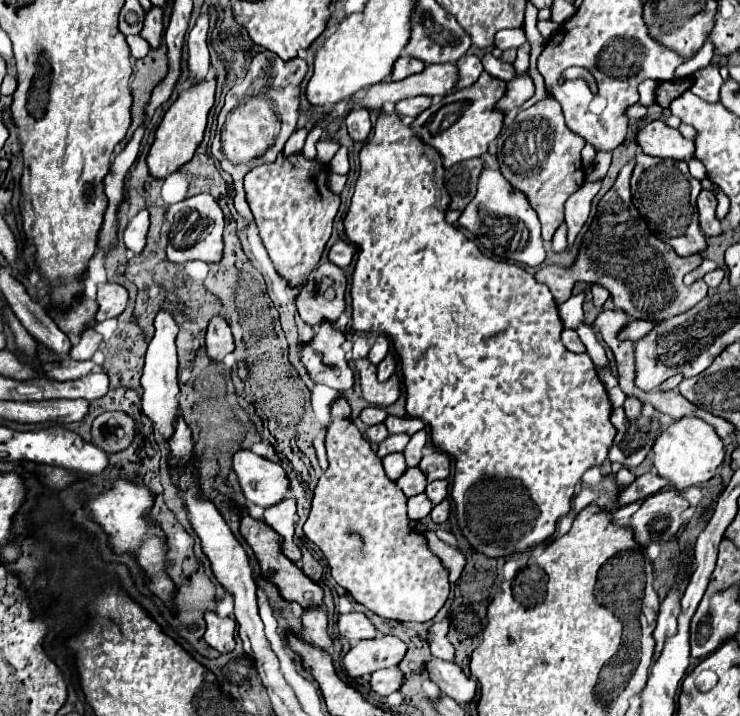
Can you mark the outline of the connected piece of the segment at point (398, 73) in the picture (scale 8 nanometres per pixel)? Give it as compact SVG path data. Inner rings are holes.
M401 55L397 61L395 61L395 67L393 67L393 73L391 73L391 79L405 79L413 73L419 73L423 71L423 61L415 59L415 57L407 57L407 55Z

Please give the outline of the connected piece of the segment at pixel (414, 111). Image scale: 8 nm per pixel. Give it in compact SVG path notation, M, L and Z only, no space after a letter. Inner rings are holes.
M413 97L413 99L405 99L405 101L399 101L395 105L395 113L401 115L401 117L417 117L423 109L427 109L427 105L431 105L431 97Z

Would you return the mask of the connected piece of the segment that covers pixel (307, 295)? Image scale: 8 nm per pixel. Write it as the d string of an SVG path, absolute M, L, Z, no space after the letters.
M323 261L323 265L311 273L311 279L297 289L295 307L299 317L309 325L317 325L323 319L335 323L345 311L345 289L345 271Z

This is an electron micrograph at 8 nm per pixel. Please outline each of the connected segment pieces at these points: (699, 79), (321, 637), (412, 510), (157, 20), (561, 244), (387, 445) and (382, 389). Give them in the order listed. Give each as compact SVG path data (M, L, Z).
M709 65L705 69L695 71L693 77L695 77L695 83L691 85L691 93L695 93L697 97L701 97L709 103L719 103L719 91L723 85L719 69Z
M311 605L303 611L301 615L301 623L303 623L303 631L301 635L305 637L305 641L315 643L317 647L331 647L331 639L327 635L327 613L325 607L321 605Z
M425 493L415 495L415 497L411 497L411 499L407 501L407 515L409 515L411 521L421 521L423 517L429 515L431 509L433 509L433 507L431 507L431 503L427 501Z
M153 5L147 13L145 13L145 21L143 21L143 29L141 29L141 37L145 41L149 41L151 47L157 47L159 45L159 37L161 37L161 31L163 31L163 21L161 21L161 15L163 11Z
M559 225L559 229L555 231L555 235L553 235L551 243L549 243L549 249L555 251L555 253L565 251L565 247L567 247L567 239L565 239L565 235L567 235L567 227L565 227L565 225Z
M389 435L385 441L379 443L377 447L377 457L385 457L389 453L397 453L397 451L403 451L405 445L409 441L409 435Z
M359 359L353 363L355 371L359 373L359 383L361 383L361 393L363 399L371 405L377 407L389 407L391 403L397 401L399 391L401 391L401 381L399 375L393 375L391 379L387 379L385 383L379 383L375 373L377 367L371 365L367 359Z

